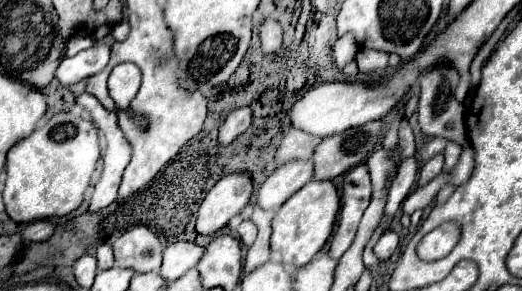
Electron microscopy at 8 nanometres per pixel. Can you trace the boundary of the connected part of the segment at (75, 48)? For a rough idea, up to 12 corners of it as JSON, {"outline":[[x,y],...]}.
{"outline":[[72,37],[66,55],[76,55],[94,45],[92,37]]}

